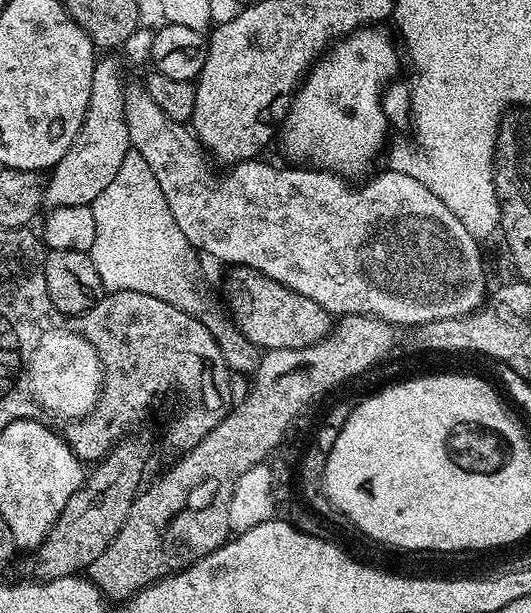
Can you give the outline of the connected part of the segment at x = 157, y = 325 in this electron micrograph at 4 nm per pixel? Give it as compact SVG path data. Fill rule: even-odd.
M125 291L104 294L96 305L89 307L89 311L79 314L83 321L75 317L79 333L87 333L87 337L99 345L103 359L107 359L107 438L112 443L126 436L129 431L127 427L139 424L158 397L172 390L179 391L183 401L175 419L165 431L165 441L169 446L179 449L178 452L191 450L221 423L219 417L225 419L223 409L211 409L211 405L207 405L207 397L215 393L215 385L211 385L211 373L215 373L215 369L207 365L207 353L195 353L195 357L191 357L191 325L187 325L187 314L156 296Z

